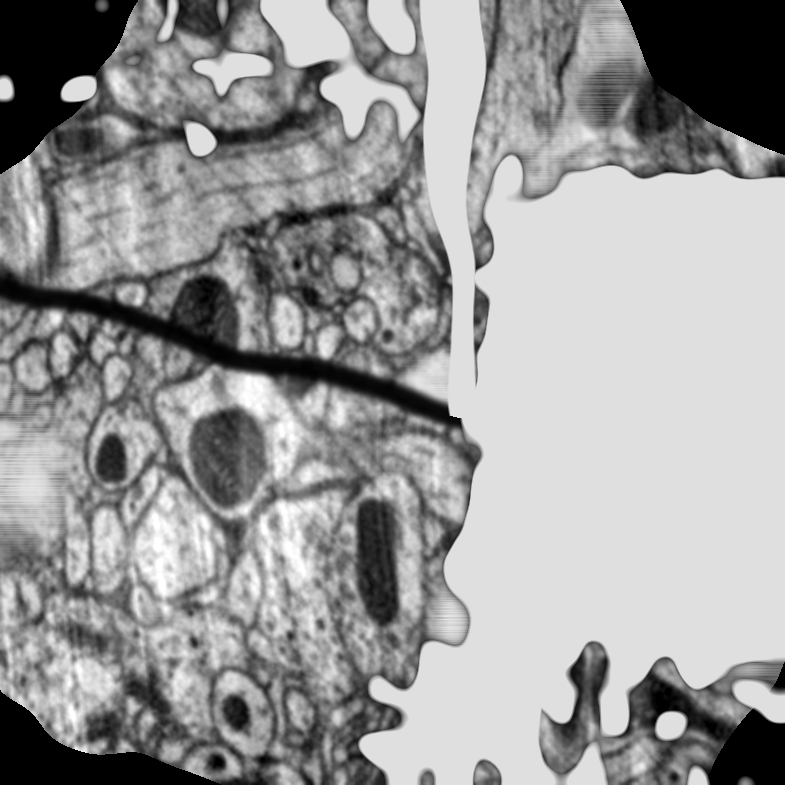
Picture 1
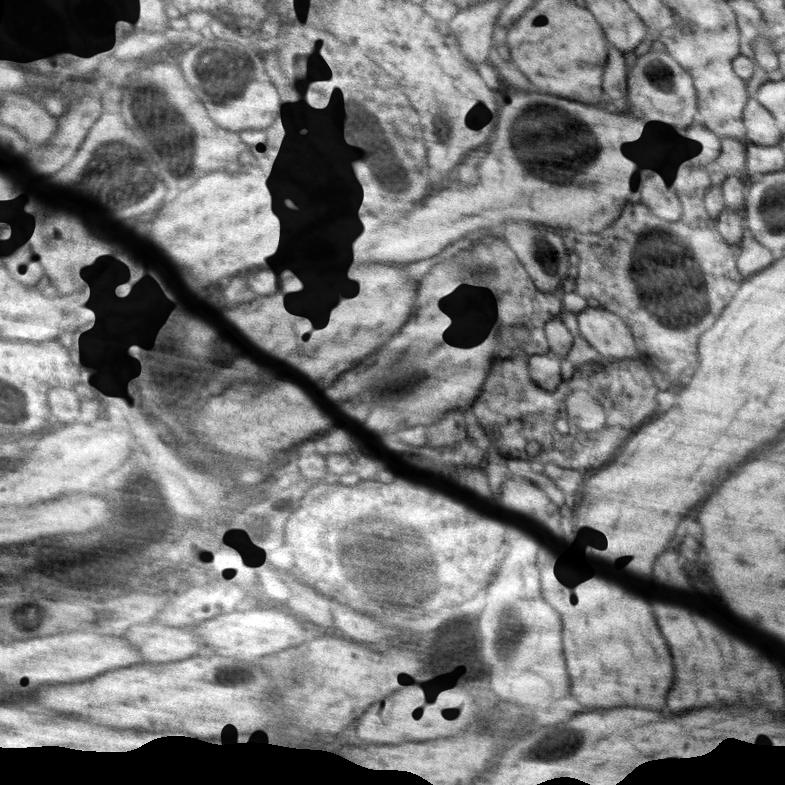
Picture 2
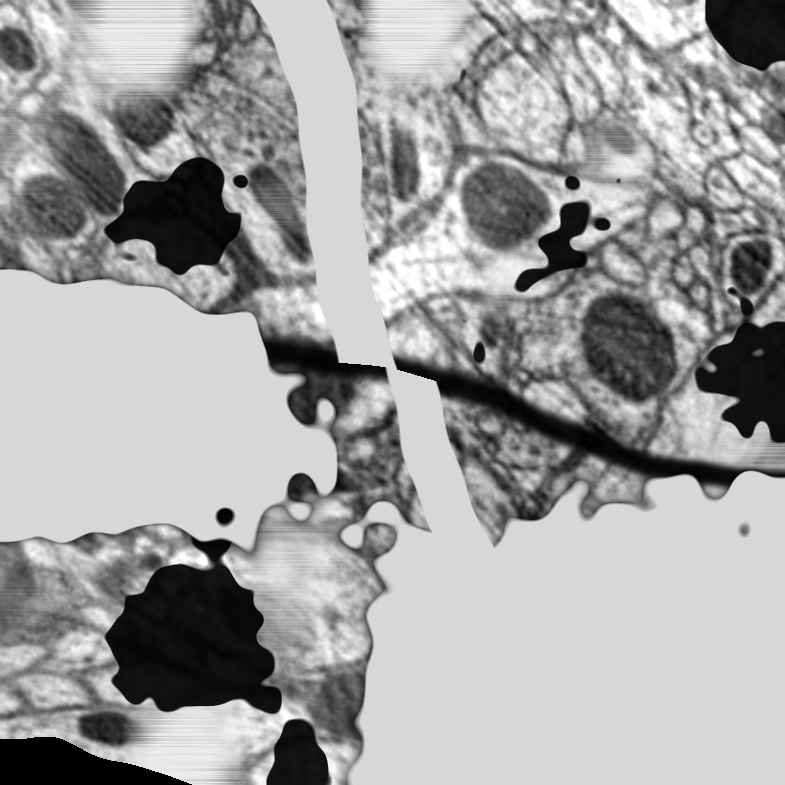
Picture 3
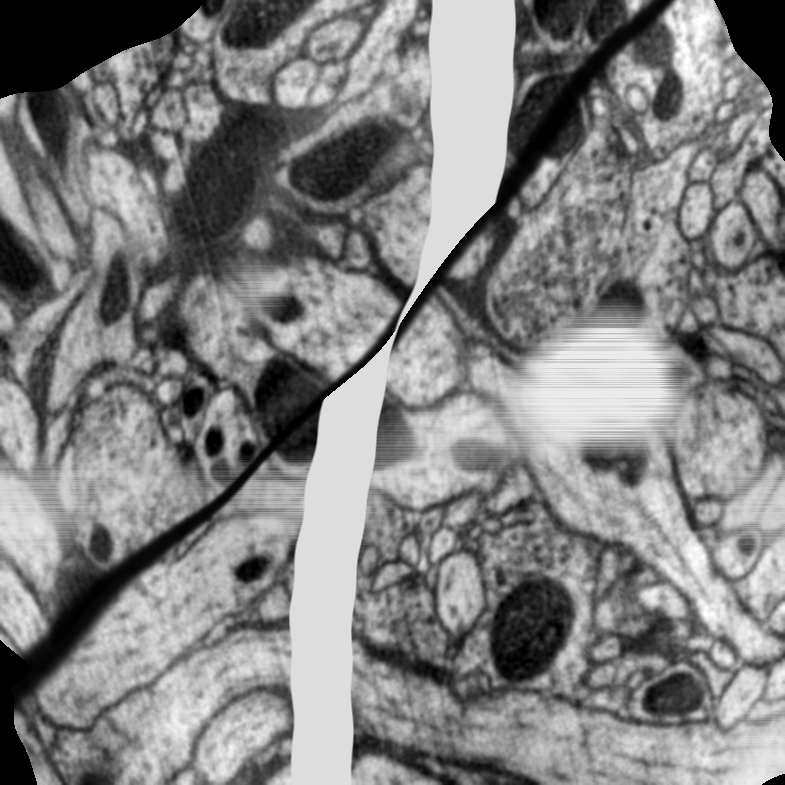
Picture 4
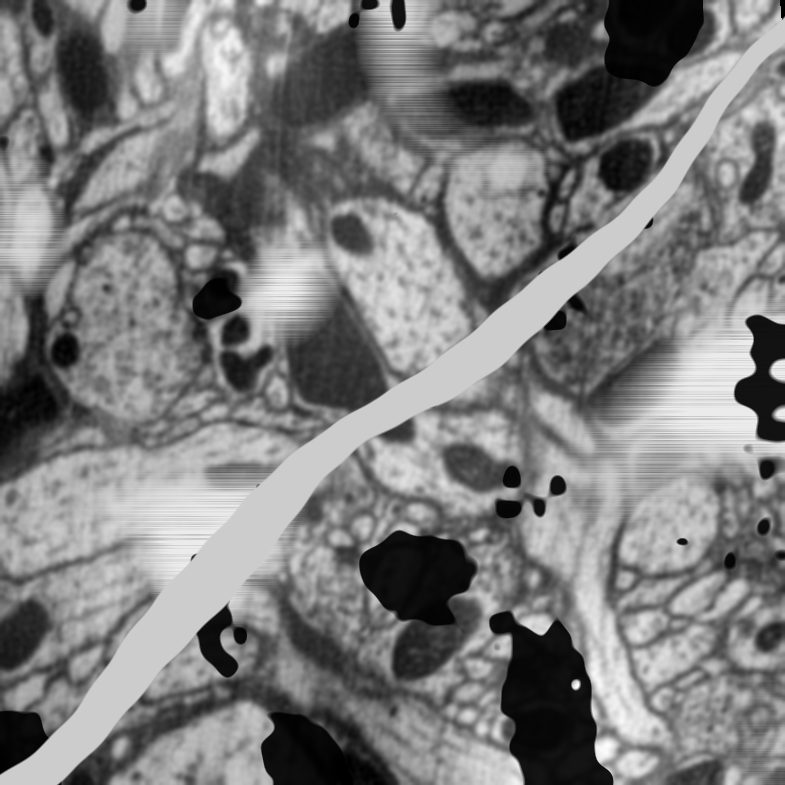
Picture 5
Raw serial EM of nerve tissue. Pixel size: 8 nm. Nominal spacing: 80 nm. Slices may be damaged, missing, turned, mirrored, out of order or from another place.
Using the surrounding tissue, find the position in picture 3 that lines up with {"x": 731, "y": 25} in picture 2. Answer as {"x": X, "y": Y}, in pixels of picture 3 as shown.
{"x": 686, "y": 92}

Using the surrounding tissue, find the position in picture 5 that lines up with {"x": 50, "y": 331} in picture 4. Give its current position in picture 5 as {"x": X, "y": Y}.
{"x": 95, "y": 149}

